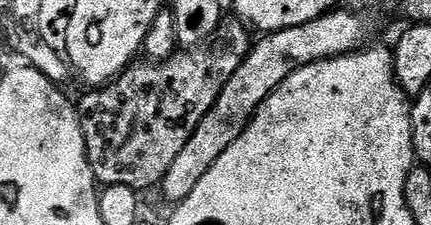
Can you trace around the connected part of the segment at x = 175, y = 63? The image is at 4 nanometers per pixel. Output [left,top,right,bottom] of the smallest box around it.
[77,19,253,191]

